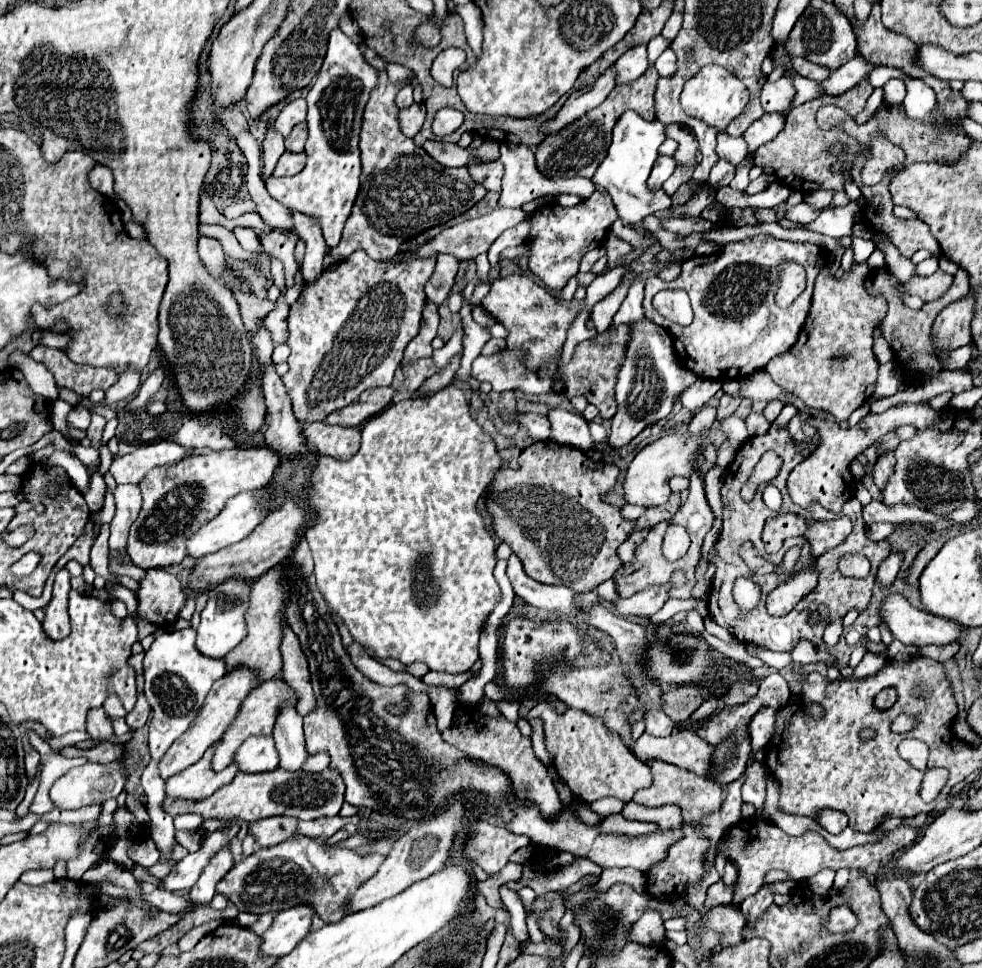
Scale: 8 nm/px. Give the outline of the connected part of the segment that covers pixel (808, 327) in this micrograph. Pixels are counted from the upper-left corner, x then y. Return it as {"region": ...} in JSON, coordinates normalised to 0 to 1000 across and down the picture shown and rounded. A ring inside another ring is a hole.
{"region":[[[870,271],[862,283],[851,287],[839,273],[831,285],[825,324],[813,353],[780,378],[780,384],[794,401],[811,407],[825,421],[845,426],[853,436],[862,436],[890,407],[892,399],[894,372],[888,362],[888,345],[902,326],[902,310],[882,302],[880,289],[884,281],[882,271]]]}

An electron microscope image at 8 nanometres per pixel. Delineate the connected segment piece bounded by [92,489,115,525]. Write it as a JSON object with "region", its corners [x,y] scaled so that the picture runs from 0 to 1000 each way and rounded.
{"region":[[[109,505],[107,509],[105,526],[102,529],[94,531],[96,541],[102,540],[103,542],[105,542],[107,540],[112,540],[116,532],[117,532],[116,510]]]}

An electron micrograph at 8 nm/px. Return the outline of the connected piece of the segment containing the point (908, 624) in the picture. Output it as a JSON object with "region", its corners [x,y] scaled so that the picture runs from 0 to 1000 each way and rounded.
{"region":[[[906,614],[896,626],[894,626],[894,636],[896,640],[904,647],[904,651],[908,653],[908,657],[912,661],[916,661],[919,665],[929,665],[929,667],[943,667],[943,665],[965,665],[965,663],[974,663],[984,659],[982,647],[978,647],[971,640],[963,640],[957,636],[951,636],[947,632],[939,632],[935,628],[931,628],[919,614]]]}

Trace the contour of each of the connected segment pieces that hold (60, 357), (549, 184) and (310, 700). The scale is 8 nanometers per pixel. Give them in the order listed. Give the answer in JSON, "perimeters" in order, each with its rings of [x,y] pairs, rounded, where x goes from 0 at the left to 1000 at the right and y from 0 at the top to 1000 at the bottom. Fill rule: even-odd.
{"perimeters":[[[[35,357],[29,368],[37,374],[43,374],[57,393],[59,401],[75,403],[79,409],[90,411],[94,403],[110,403],[120,393],[120,380],[96,380],[88,376],[75,376],[65,362]]],[[[513,147],[509,151],[509,167],[515,174],[513,186],[511,186],[511,200],[509,200],[509,213],[511,215],[530,215],[534,209],[544,207],[548,202],[554,200],[589,200],[599,205],[605,198],[605,190],[597,184],[556,184],[548,171],[546,171],[546,163],[544,163],[544,155],[534,151],[534,149],[521,149],[521,147]]],[[[287,645],[285,671],[287,671],[287,682],[289,682],[289,690],[287,690],[289,702],[303,717],[303,727],[301,727],[303,738],[312,740],[322,729],[322,721],[318,717],[318,707],[316,707],[312,678],[310,678],[308,669],[305,669],[305,663],[303,663],[301,655],[295,651],[293,645]]]]}

